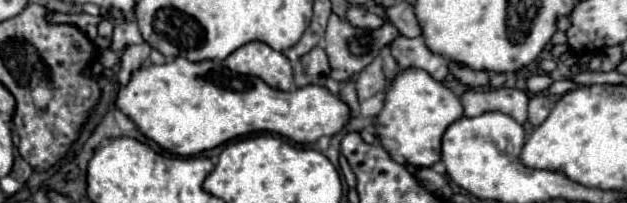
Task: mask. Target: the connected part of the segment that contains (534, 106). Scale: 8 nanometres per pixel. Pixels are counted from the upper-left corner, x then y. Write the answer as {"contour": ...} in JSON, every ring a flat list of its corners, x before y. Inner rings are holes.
{"contour":[[543,94,531,96,531,100,529,100,529,122,531,122,533,126,543,124,545,118,549,116,551,108,553,108,553,104,549,102,547,96,543,96]]}

